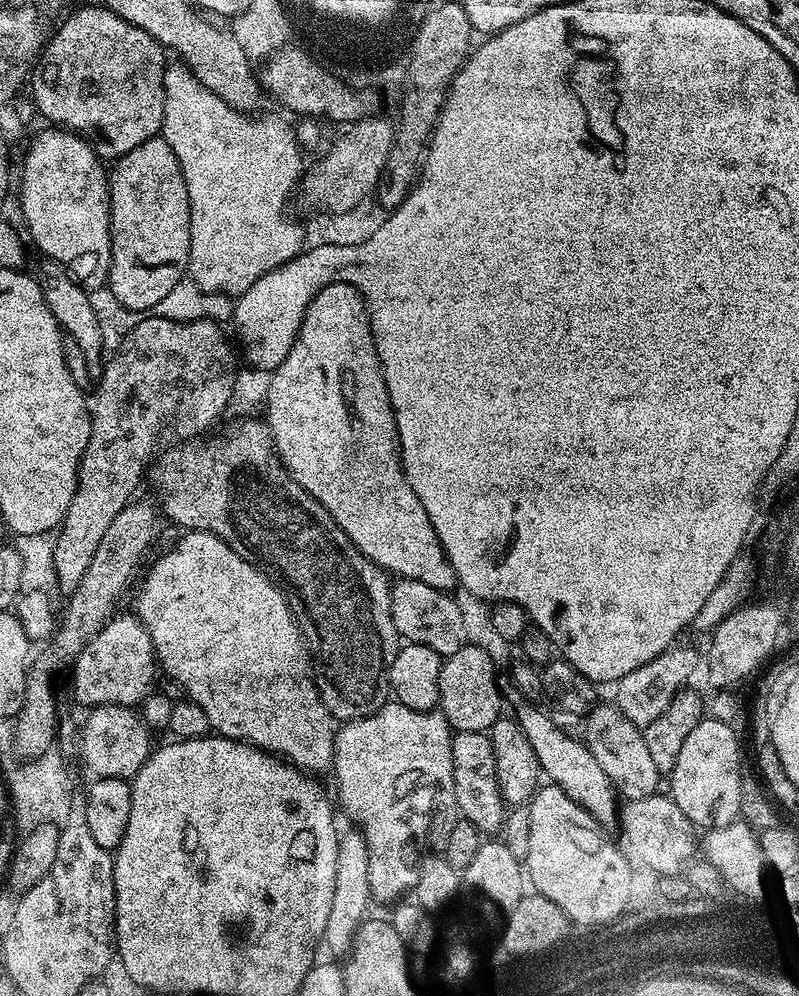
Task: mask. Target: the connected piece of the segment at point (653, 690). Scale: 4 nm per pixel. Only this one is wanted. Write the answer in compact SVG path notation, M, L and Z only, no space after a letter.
M673 646L666 649L662 654L658 654L658 658L646 662L646 666L640 666L638 670L634 670L634 674L628 674L615 685L615 705L640 729L648 728L650 722L662 718L662 714L666 714L676 695L693 683L692 675L696 672L696 652L692 648L680 647Z

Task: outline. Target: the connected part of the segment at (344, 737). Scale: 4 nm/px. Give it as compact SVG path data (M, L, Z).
M395 702L383 704L381 708L374 714L370 714L366 718L358 718L341 723L336 729L336 741L334 742L334 758L332 759L331 771L336 772L336 792L340 795L340 804L344 807L344 812L349 816L348 820L353 825L360 821L360 818L366 820L366 808L382 808L382 804L386 804L388 808L388 798L392 798L394 794L400 792L390 792L396 790L396 786L410 786L410 784L432 784L434 786L434 794L424 792L420 794L418 790L412 794L412 802L418 802L420 798L420 806L424 810L430 808L430 802L434 808L440 806L440 810L432 810L432 814L442 816L448 814L448 826L442 826L438 820L432 826L432 842L434 842L434 850L442 850L446 846L446 841L450 839L450 830L454 830L458 818L450 818L450 812L458 812L456 799L454 798L454 782L450 782L450 776L454 776L454 766L452 765L452 737L454 729L448 725L447 718L444 713L439 710L423 712L422 710L410 710L410 706L402 706Z

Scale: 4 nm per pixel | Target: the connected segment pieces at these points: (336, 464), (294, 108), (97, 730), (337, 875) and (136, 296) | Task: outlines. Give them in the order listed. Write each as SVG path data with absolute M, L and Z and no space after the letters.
M328 284L310 301L286 362L271 373L267 412L272 444L285 470L331 514L365 558L393 577L426 582L439 592L451 593L452 587L457 587L456 571L430 522L430 514L418 502L418 494L410 490L404 473L396 419L376 353L368 307L354 286Z
M296 49L275 51L268 60L270 67L260 81L265 93L282 102L286 109L306 118L349 118L358 122L373 119L381 113L371 98L349 95L340 83L323 71L310 52L303 54Z
M97 704L82 720L82 731L78 736L81 744L80 756L96 778L118 778L128 780L148 761L154 751L153 729L144 723L144 717L135 707L126 704Z
M352 826L349 832L341 831L338 842L338 866L334 866L334 899L330 901L330 915L326 917L323 943L334 955L343 957L352 951L352 939L369 915L368 904L373 903L370 890L370 854L366 838L360 829Z
M158 135L146 142L142 142L142 146L134 146L134 150L130 150L130 154L126 154L115 161L110 168L108 189L110 190L112 253L110 254L110 262L108 263L106 288L107 291L112 291L113 298L117 300L115 303L119 307L126 308L129 312L148 314L151 313L154 306L158 306L158 302L162 302L162 298L166 298L166 294L170 294L170 290L174 290L174 286L178 286L180 280L185 279L188 272L188 259L190 258L190 198L186 190L184 175L178 166L178 158L174 158L174 150L170 150L170 146L164 140L163 135Z

